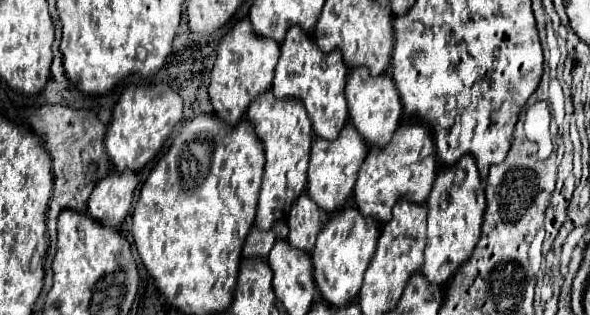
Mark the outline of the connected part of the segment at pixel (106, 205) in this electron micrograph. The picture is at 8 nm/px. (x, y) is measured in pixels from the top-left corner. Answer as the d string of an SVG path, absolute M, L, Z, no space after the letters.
M112 170L106 178L96 182L90 194L88 200L90 216L106 226L118 228L132 206L136 186L138 186L138 178L132 170L124 170L124 172Z

